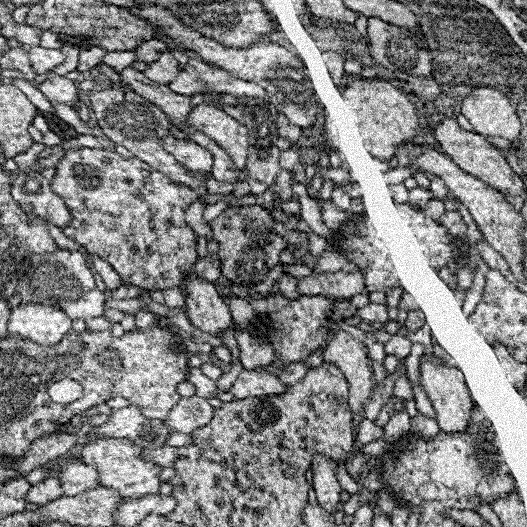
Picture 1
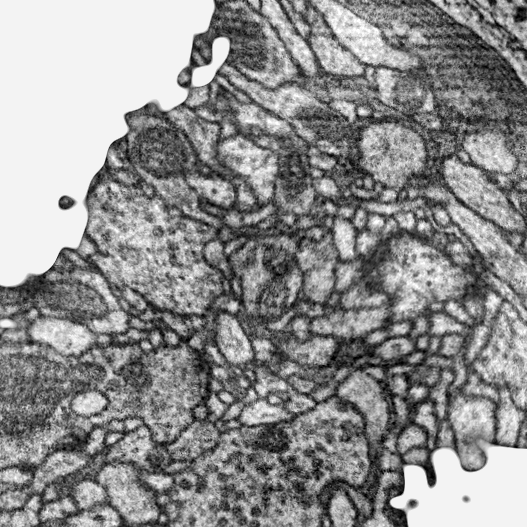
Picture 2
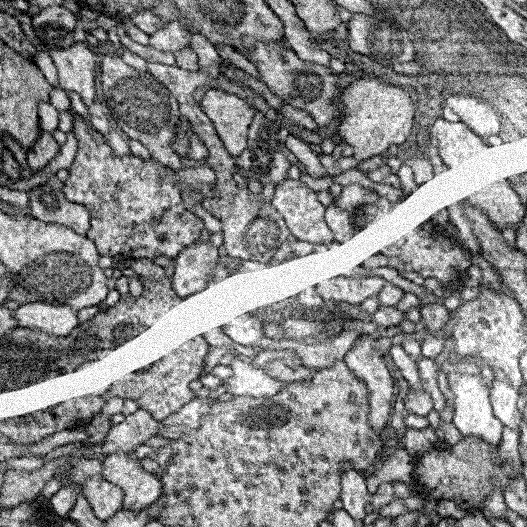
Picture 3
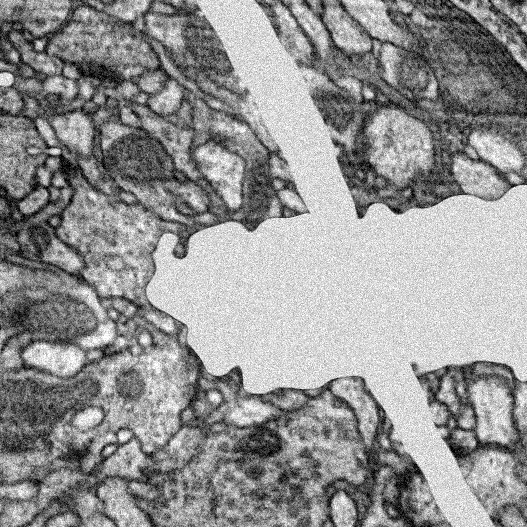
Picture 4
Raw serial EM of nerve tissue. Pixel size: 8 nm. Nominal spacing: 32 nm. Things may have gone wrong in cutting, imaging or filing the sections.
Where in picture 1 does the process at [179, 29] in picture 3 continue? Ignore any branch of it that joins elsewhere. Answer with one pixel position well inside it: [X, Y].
[164, 71]

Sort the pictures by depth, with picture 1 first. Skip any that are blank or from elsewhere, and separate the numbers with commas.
1, 2, 4, 3

